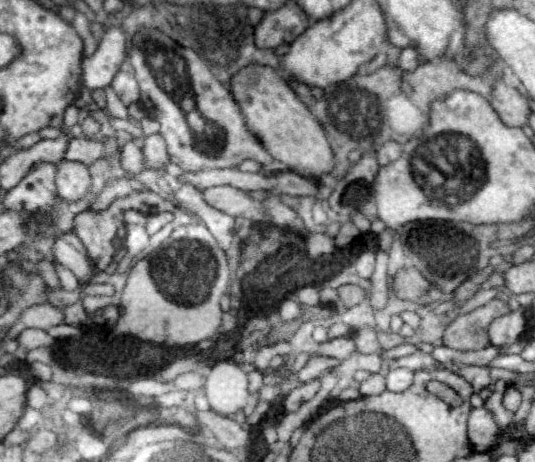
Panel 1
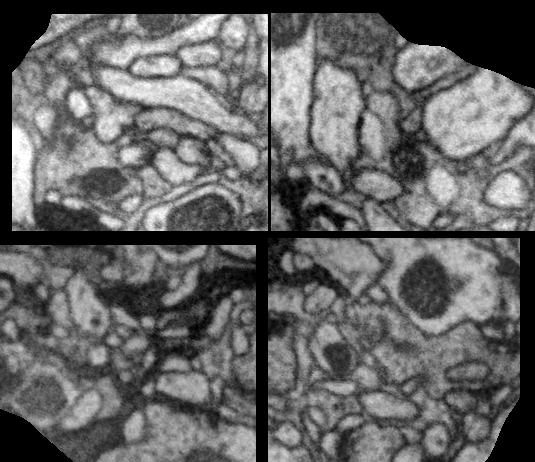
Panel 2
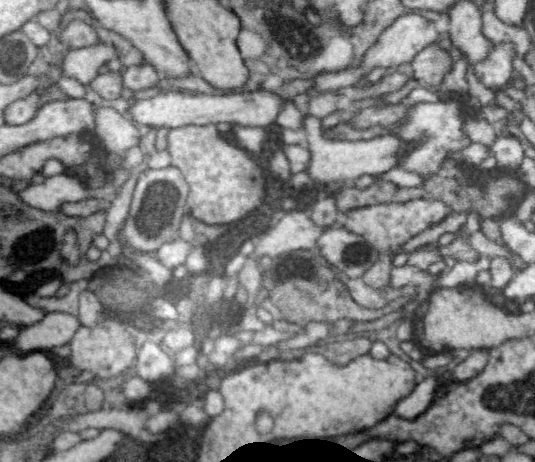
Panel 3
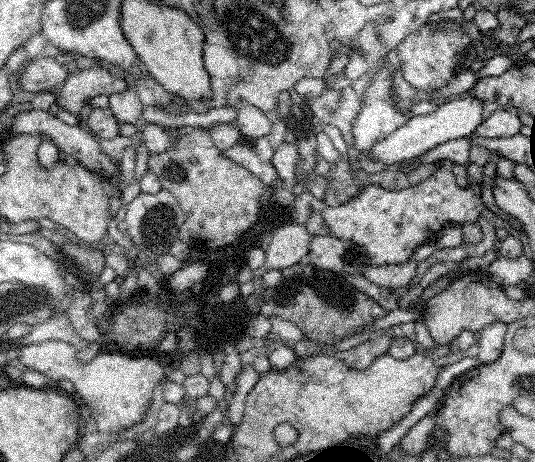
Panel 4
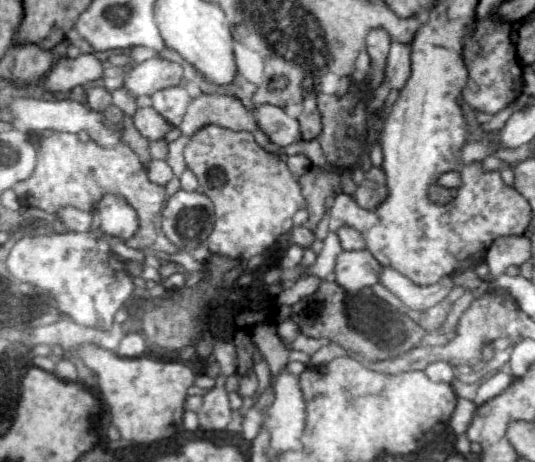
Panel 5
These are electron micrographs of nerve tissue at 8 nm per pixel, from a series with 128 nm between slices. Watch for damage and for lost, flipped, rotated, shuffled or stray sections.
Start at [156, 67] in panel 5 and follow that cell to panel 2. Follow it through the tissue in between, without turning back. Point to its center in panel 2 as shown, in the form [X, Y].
[210, 53]

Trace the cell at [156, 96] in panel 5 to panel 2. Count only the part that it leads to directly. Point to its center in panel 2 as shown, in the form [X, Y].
[254, 98]

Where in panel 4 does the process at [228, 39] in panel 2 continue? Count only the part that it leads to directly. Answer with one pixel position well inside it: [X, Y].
[43, 75]

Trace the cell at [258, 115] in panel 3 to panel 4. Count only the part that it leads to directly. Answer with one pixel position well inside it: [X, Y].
[158, 139]

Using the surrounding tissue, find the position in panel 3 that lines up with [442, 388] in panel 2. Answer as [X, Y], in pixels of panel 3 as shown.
[473, 233]

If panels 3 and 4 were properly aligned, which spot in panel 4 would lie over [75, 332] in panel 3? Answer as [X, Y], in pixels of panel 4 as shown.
[92, 372]

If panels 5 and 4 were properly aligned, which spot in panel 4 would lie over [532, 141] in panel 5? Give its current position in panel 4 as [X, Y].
[491, 115]

